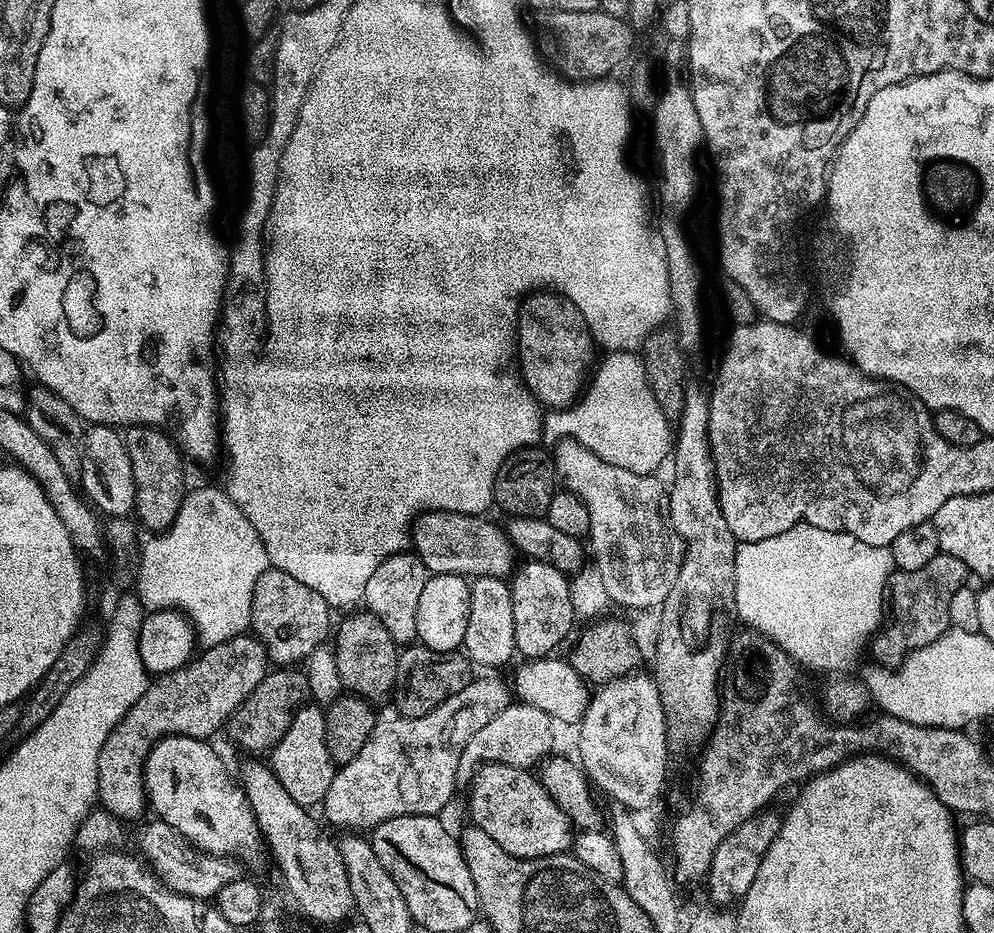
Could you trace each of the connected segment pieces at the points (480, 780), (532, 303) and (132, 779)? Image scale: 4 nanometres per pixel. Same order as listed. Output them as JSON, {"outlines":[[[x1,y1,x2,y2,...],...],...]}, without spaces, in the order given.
{"outlines":[[[482,764,472,775,467,788,471,823,486,830,486,834,490,834,490,838,494,838,494,842,498,842,498,846,506,850,506,854,514,858,533,860,543,856,559,856,571,849,574,839,574,825,571,818,560,809,558,802,554,802,554,798,550,798,550,794,540,782,539,775,533,774,529,769,509,764]],[[537,292,524,301,522,312,518,331,518,356,522,361,525,381,545,409,569,408,580,399,589,379,588,363,592,360,594,341,576,305,556,292]],[[243,634,230,638,229,641,222,642,220,645,214,645,212,648,204,648,199,655,189,661,187,667,176,669,173,672,168,672,164,675,157,675,155,679,149,683,146,694,142,694,142,698,138,698,138,702,136,702,134,706,130,706,130,710,124,715,122,722,118,722,118,726,114,726,110,738,106,738,106,746,102,746,102,754,98,754,98,790,96,791,96,794,99,807,103,809,103,811,111,813,112,816,116,817,116,819,121,822,138,819,139,816,143,814,144,808,146,812,146,809,149,807,148,794,144,789,144,763,146,762,146,758,150,754,152,747,154,747,164,736,189,736,195,740,208,740,209,738,212,738,212,735,214,735,219,728,221,731,221,729,227,725,234,709,236,709,239,704,256,689,258,682,262,682,262,678,268,675,269,671,270,661,268,658,268,650,265,648,263,642,256,639,255,635]]]}

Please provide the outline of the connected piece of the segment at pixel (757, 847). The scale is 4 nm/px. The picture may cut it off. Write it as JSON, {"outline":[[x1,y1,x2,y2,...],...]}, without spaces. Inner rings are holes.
{"outline":[[765,810,757,812,738,830,734,830,714,850,712,865,708,867,706,881,708,880,708,892,712,895,713,905,724,906,720,904,732,904,743,900,746,890,750,890,750,882,754,882,754,874,758,874,758,866,762,866,762,858,766,850,770,850,770,842,780,833,781,813]]}

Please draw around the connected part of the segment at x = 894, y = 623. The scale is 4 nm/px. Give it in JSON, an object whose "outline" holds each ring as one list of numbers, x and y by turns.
{"outline":[[941,552,930,558,922,570,902,572,893,571,886,589,890,597,890,619,886,627,871,641,871,651,876,651,877,661,899,662,906,653,913,648,924,648,933,644,939,636,945,635,953,627,950,618,950,598,958,594,960,588,965,587,970,573,961,560,950,554]]}

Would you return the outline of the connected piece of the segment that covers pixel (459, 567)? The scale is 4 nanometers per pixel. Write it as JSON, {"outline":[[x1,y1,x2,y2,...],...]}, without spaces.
{"outline":[[423,512,412,524,411,547,432,574,458,574,465,578,511,577,517,553,505,529,484,519,488,518,461,512]]}

